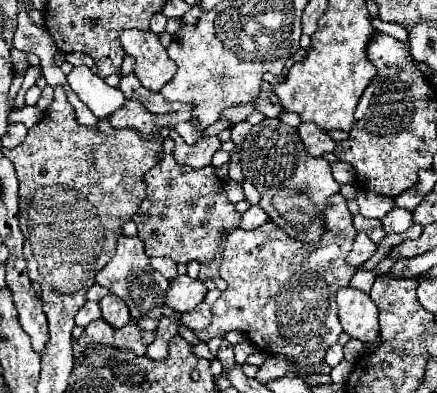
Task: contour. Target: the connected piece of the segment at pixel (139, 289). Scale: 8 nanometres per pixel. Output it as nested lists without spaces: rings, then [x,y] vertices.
[[[119,236],[117,240],[117,252],[107,262],[107,266],[97,274],[97,284],[103,288],[109,288],[111,294],[119,296],[131,310],[133,318],[163,318],[163,304],[165,304],[165,292],[169,288],[169,280],[163,278],[159,272],[151,270],[149,256],[143,250],[143,242],[133,236]]]

